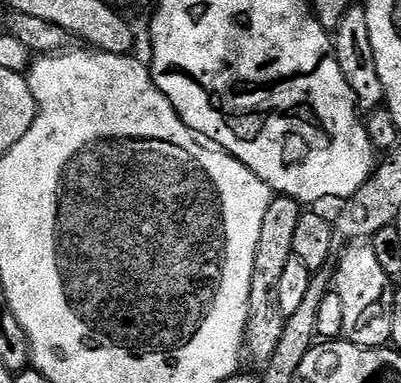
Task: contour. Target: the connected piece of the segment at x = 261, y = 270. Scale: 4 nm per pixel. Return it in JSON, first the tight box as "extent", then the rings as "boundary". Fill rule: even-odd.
{"extent":[244,195,301,366],"boundary":[[[277,195],[270,202],[266,210],[266,219],[262,222],[262,234],[258,238],[256,251],[256,272],[250,278],[248,321],[244,331],[244,350],[247,359],[257,360],[260,366],[267,365],[274,350],[278,350],[278,341],[282,339],[286,313],[280,308],[278,286],[282,286],[282,274],[286,274],[294,260],[294,230],[298,230],[301,211],[300,201],[292,200],[289,196]]]}

